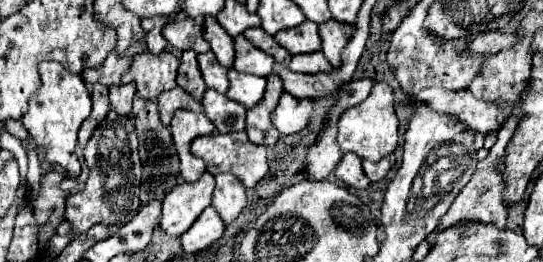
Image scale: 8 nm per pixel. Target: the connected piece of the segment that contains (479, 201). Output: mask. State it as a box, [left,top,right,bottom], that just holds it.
[437,104,517,232]

